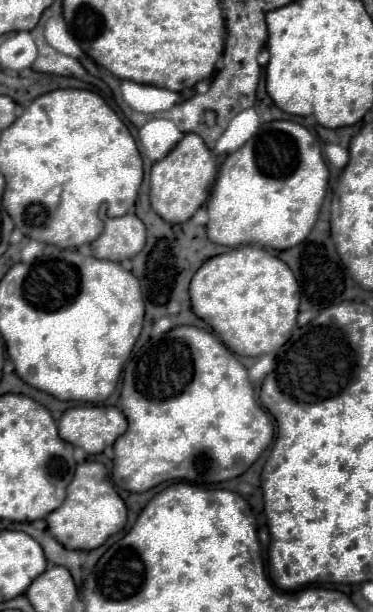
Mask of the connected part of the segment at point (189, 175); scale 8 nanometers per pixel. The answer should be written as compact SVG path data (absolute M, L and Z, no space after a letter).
M185 134L183 140L151 168L151 206L167 222L187 222L195 210L207 200L217 176L217 164L211 158L205 142L197 134Z

